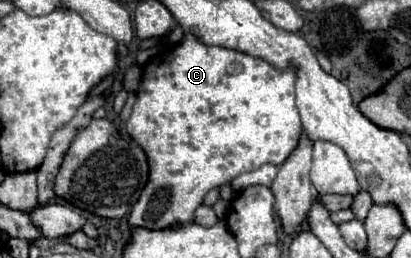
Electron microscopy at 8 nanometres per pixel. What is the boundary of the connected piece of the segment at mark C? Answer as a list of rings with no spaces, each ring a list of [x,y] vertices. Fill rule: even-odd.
[[[186,33],[178,45],[160,51],[156,57],[158,59],[150,59],[144,65],[142,91],[138,91],[132,115],[126,123],[128,135],[144,149],[150,165],[148,183],[132,207],[128,221],[130,225],[148,229],[194,221],[194,211],[202,205],[210,189],[230,183],[236,175],[254,171],[264,163],[280,167],[298,145],[298,135],[302,133],[294,103],[296,73],[292,69],[278,71],[264,59],[226,47],[204,45],[192,33]]]

